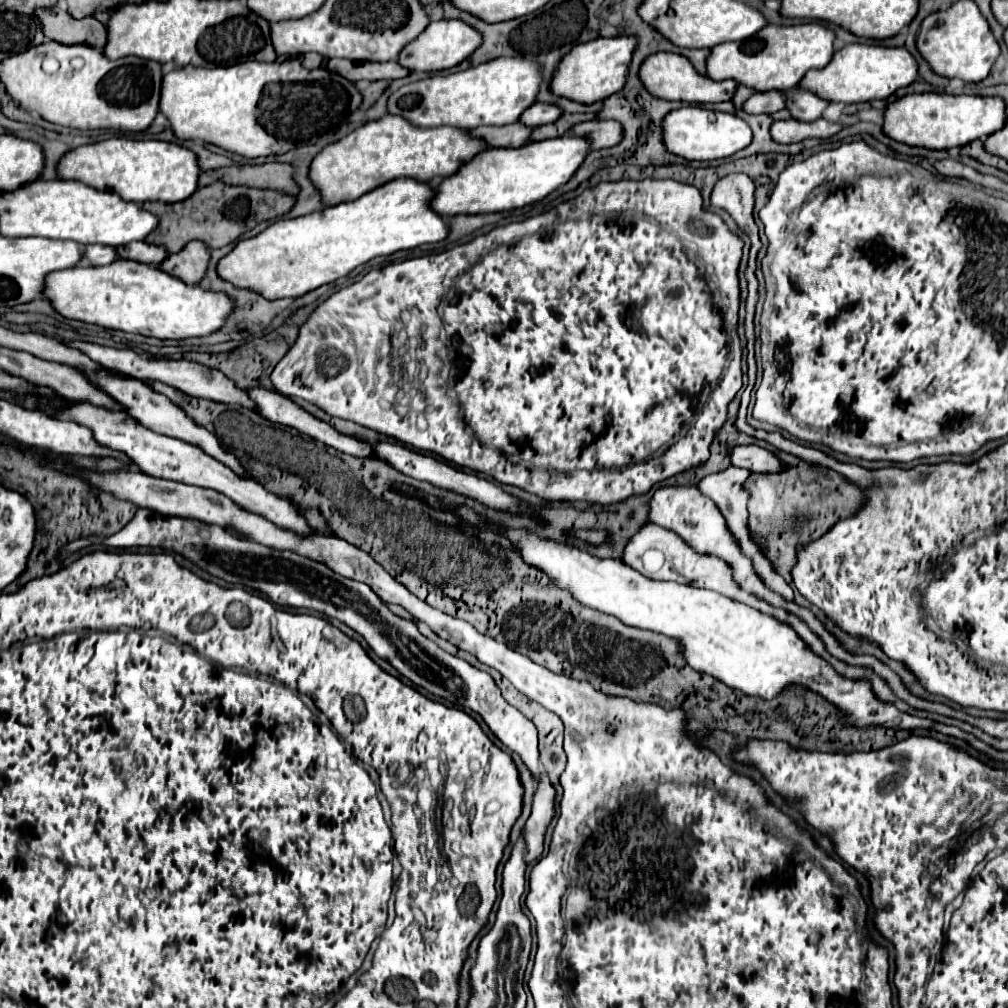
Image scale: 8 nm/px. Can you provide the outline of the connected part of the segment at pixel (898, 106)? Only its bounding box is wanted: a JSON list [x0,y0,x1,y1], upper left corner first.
[882,93,1006,149]

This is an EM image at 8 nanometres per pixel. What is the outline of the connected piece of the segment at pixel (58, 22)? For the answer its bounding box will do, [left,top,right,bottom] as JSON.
[36,5,106,51]

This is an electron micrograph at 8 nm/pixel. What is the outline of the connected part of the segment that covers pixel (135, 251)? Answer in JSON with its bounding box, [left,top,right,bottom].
[116,241,168,265]

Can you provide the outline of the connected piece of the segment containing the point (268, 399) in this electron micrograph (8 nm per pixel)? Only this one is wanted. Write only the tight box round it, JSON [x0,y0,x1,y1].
[248,387,374,457]

